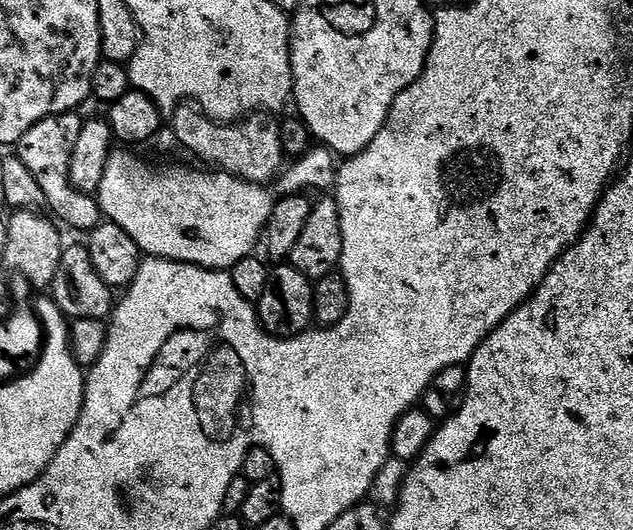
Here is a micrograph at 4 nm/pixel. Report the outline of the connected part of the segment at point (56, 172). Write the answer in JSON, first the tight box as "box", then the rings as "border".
{"box":[17,111,101,231],"border":[[[75,111],[58,113],[55,117],[46,117],[41,123],[29,127],[29,131],[21,135],[17,156],[25,163],[25,167],[29,167],[29,171],[33,171],[33,179],[37,179],[41,191],[45,191],[46,208],[52,209],[50,212],[64,226],[67,224],[71,229],[90,231],[97,228],[101,220],[98,200],[90,193],[82,193],[71,179],[71,152],[77,143],[77,135],[81,135],[84,122],[84,118],[79,115]]]}

